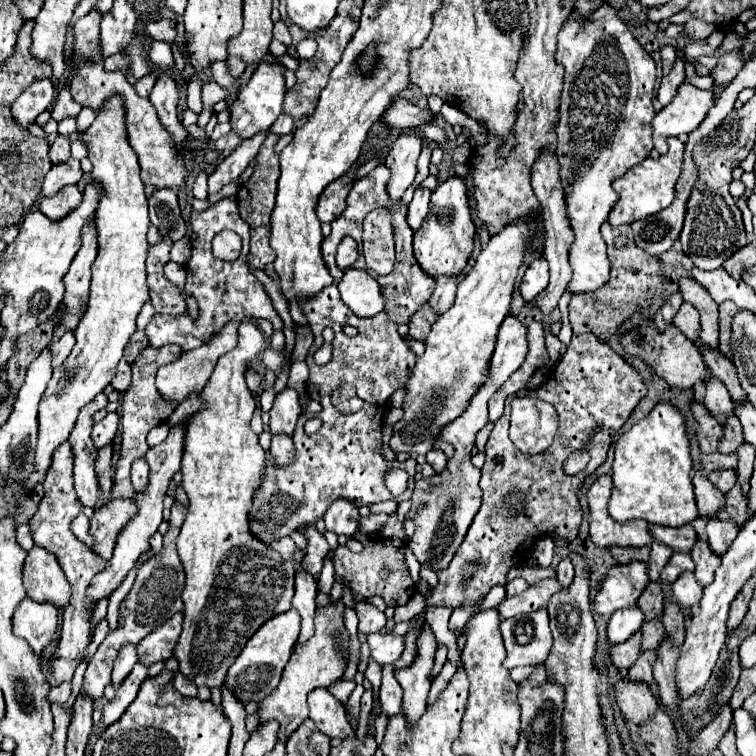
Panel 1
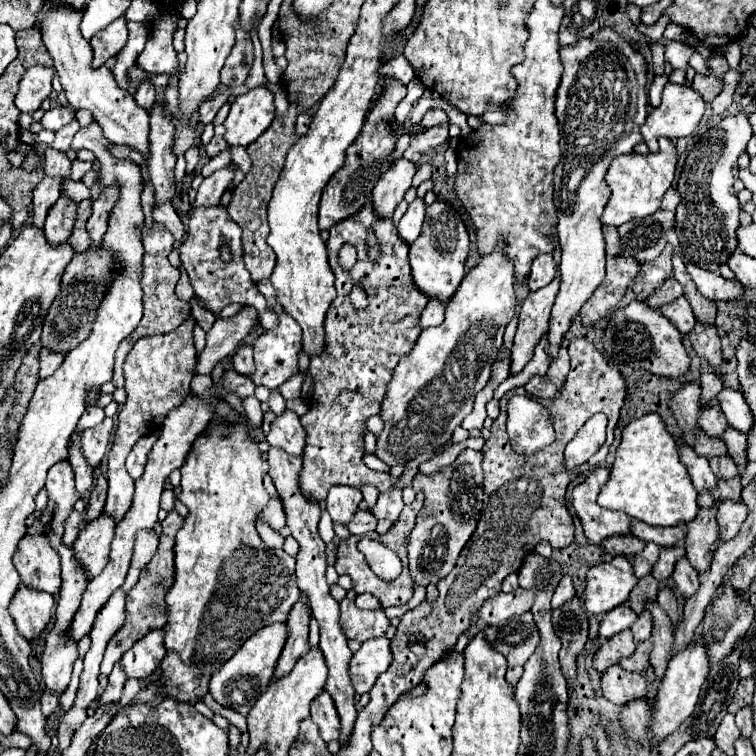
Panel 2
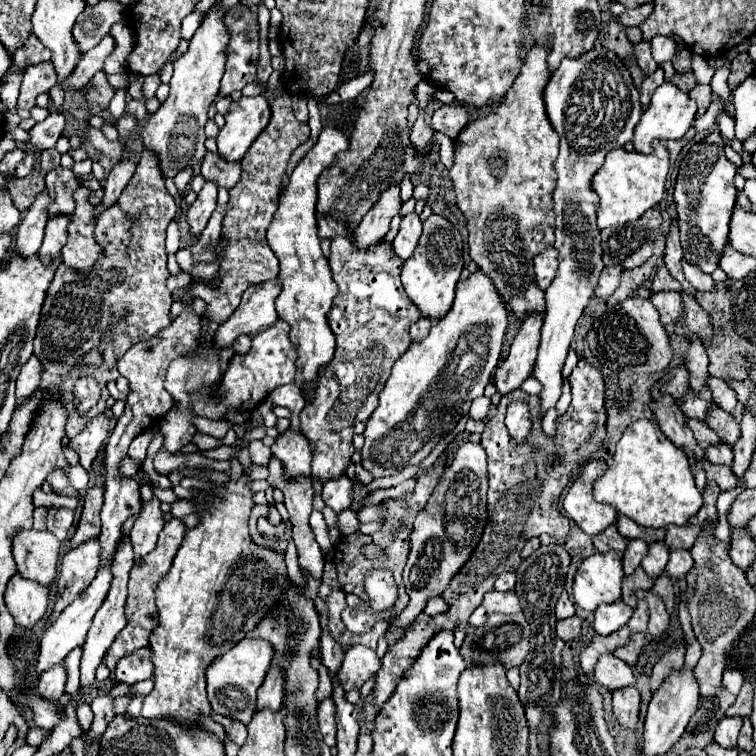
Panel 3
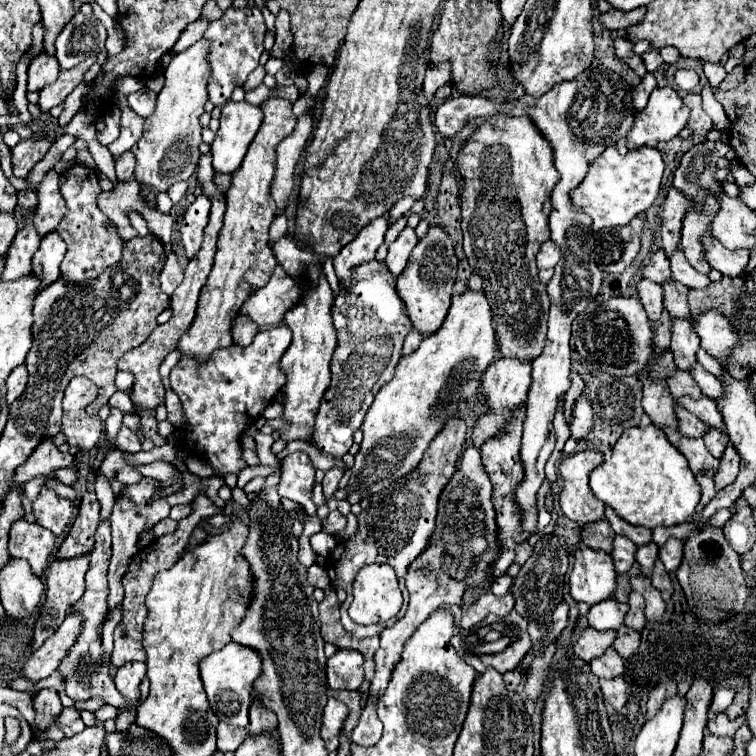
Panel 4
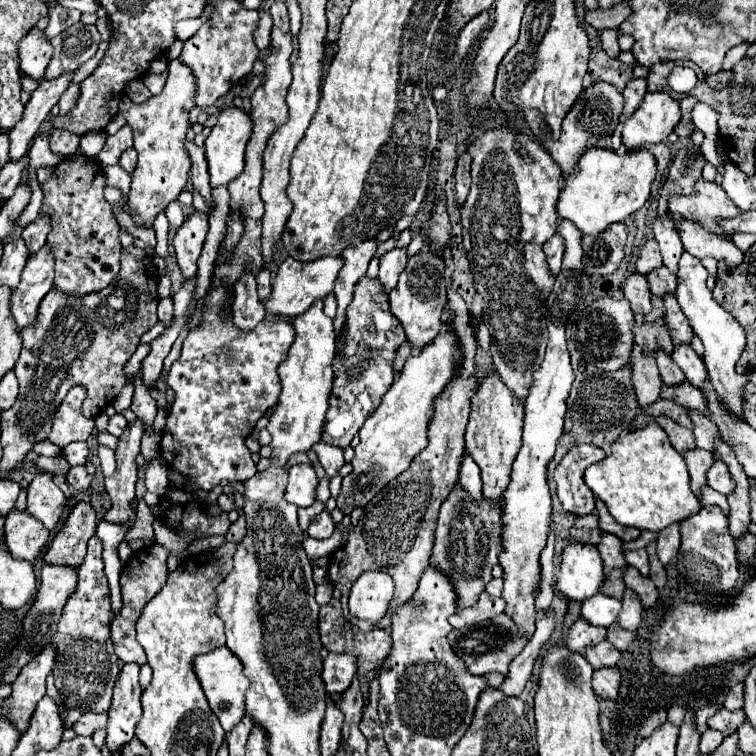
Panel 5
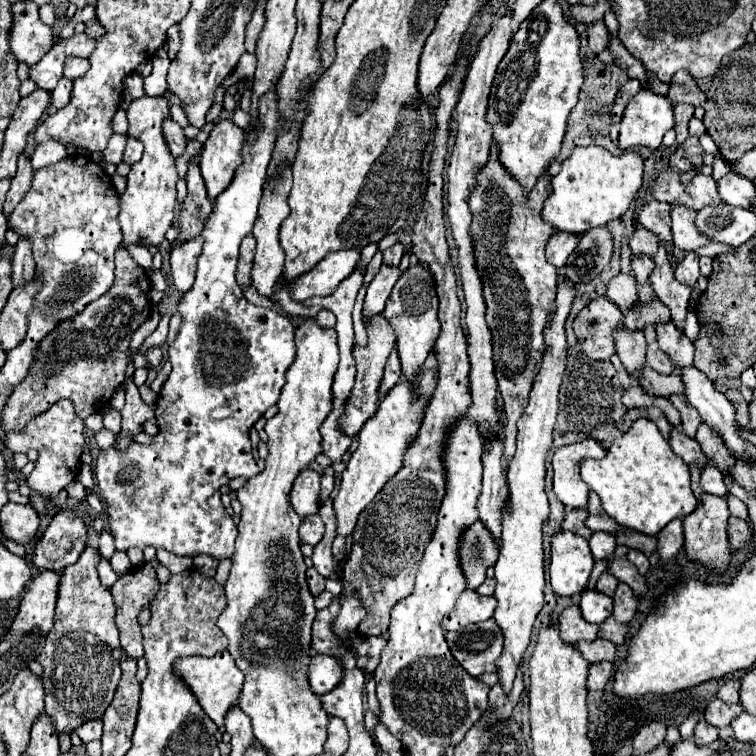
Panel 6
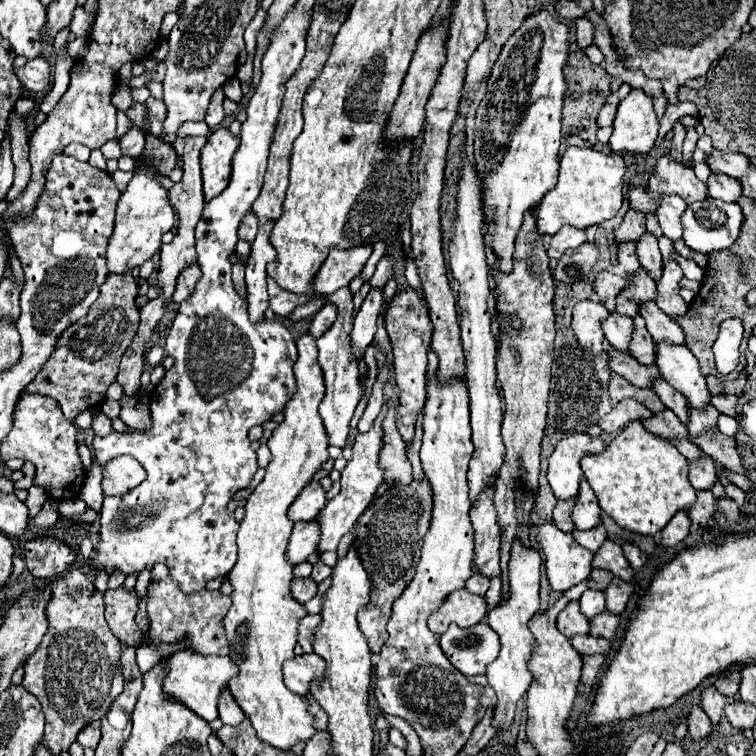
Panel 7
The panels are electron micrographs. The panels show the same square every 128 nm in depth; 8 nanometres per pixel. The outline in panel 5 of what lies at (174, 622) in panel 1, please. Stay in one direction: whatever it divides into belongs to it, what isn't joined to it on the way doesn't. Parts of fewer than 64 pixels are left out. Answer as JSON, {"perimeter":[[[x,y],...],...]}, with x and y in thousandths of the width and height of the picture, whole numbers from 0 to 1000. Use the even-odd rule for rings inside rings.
{"perimeter":[[[164,878],[153,899],[140,960],[140,987],[146,995],[159,995],[161,987],[177,976],[177,963],[188,947],[188,910],[183,905],[183,889],[183,878]]]}

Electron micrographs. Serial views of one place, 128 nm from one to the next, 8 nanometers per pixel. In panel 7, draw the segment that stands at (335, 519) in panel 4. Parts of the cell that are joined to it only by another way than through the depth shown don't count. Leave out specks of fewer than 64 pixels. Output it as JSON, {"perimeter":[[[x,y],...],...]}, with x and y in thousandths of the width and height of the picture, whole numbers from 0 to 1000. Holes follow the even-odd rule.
{"perimeter":[[[418,688],[389,693],[389,701],[381,717],[381,741],[386,741],[386,746],[405,743],[407,735],[418,730],[421,714],[423,714],[423,704],[421,704]]]}

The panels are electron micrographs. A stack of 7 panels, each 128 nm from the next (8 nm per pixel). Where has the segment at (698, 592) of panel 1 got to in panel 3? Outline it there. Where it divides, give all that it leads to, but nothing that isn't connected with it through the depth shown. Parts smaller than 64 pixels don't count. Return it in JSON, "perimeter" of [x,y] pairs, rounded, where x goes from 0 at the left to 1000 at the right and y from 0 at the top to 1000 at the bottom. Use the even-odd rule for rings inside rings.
{"perimeter":[[[905,725],[886,728],[886,741],[881,746],[881,757],[886,762],[892,762],[892,765],[902,765],[902,762],[907,762],[913,757],[915,746],[918,746],[918,741],[915,741],[910,728],[905,728]]]}

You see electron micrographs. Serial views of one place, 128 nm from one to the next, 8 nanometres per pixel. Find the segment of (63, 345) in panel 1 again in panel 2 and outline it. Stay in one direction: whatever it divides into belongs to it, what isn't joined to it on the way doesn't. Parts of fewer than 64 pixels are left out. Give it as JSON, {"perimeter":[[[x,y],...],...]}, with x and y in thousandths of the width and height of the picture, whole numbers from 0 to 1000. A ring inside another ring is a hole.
{"perimeter":[[[56,460],[50,466],[50,471],[53,471],[53,489],[50,489],[50,500],[53,503],[69,497],[77,489],[77,484],[82,481],[82,476],[85,476],[85,471],[79,471],[74,466],[63,466],[61,460]]]}

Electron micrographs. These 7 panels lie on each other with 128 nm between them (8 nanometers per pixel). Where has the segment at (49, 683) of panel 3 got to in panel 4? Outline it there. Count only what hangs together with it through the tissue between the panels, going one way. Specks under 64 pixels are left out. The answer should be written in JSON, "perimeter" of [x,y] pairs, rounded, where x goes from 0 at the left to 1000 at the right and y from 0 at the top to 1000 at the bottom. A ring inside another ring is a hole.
{"perimeter":[[[53,913],[45,921],[45,937],[48,937],[48,958],[42,963],[45,976],[53,976],[61,966],[74,960],[74,947],[82,942],[82,931],[74,913]]]}

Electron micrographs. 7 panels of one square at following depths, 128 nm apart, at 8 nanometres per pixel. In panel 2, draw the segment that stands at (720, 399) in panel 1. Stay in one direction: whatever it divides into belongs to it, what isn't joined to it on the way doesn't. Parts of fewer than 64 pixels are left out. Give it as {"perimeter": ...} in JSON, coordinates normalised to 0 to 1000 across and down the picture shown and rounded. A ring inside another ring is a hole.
{"perimeter":[[[929,481],[926,484],[926,513],[929,513],[929,521],[926,521],[926,532],[934,537],[958,511],[955,511],[955,503],[947,492],[937,492],[937,489],[944,489],[939,481]]]}

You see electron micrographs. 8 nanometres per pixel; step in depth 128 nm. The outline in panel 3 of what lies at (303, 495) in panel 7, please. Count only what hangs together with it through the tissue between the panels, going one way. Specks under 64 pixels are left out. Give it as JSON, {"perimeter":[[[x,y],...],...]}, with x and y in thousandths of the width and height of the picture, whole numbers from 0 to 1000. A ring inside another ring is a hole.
{"perimeter":[[[381,566],[373,577],[365,579],[365,587],[360,590],[360,601],[362,606],[370,608],[376,619],[376,630],[381,630],[381,635],[389,635],[394,630],[410,630],[413,598],[407,582],[397,571]],[[415,675],[415,677],[410,680],[410,698],[413,698],[413,704],[415,704],[415,709],[418,709],[418,717],[423,720],[426,730],[434,733],[434,730],[439,728],[439,717],[437,717],[437,712],[434,712],[434,696],[431,696],[431,690],[429,690],[426,677]]]}

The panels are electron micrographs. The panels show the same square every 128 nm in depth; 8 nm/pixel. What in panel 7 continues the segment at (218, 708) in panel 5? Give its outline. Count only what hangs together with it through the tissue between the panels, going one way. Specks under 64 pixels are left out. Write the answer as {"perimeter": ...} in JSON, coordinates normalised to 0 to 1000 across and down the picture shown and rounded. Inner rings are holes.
{"perimeter":[[[254,857],[235,860],[220,873],[220,894],[217,894],[217,923],[228,923],[254,942],[259,942],[267,952],[280,955],[288,950],[288,921],[302,907],[302,899],[315,892],[315,881],[302,868],[270,868]]]}

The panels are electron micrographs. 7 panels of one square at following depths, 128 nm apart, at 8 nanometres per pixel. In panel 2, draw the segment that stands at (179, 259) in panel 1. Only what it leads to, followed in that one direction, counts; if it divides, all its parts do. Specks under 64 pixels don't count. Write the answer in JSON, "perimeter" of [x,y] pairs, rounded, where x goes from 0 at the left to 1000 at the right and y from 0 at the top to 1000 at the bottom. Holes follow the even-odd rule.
{"perimeter":[[[238,351],[237,353],[239,366],[234,373],[231,389],[237,396],[250,399],[250,397],[258,390],[257,384],[251,376],[251,370],[246,357],[241,351]]]}

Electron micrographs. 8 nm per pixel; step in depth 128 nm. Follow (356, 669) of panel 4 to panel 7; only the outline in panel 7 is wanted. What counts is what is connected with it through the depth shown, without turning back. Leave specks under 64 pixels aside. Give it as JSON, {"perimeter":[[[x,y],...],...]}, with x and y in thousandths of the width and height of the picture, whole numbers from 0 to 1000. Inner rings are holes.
{"perimeter":[[[399,865],[389,868],[386,873],[376,876],[376,905],[389,915],[389,918],[407,918],[410,915],[410,902],[415,897],[426,897],[429,892],[429,873],[418,865]]]}

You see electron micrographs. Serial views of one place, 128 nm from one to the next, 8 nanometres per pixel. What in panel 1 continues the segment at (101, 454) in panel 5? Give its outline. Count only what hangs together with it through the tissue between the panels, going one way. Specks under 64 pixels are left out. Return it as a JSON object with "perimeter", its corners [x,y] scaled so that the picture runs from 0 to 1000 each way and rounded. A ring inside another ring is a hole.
{"perimeter":[[[320,426],[315,434],[315,458],[288,476],[275,508],[267,516],[267,529],[272,532],[272,540],[254,548],[246,563],[241,646],[246,648],[251,669],[233,714],[235,735],[246,757],[246,772],[241,780],[241,839],[230,854],[230,870],[235,873],[235,886],[246,897],[251,897],[259,907],[272,910],[294,907],[302,884],[320,862],[323,852],[339,839],[339,833],[349,823],[373,810],[381,810],[389,788],[392,746],[386,741],[376,741],[365,728],[344,717],[331,704],[328,693],[333,656],[349,635],[352,598],[341,587],[341,574],[336,574],[331,566],[339,532],[325,511],[323,495],[349,463],[349,458],[352,450],[341,431],[336,426]]]}

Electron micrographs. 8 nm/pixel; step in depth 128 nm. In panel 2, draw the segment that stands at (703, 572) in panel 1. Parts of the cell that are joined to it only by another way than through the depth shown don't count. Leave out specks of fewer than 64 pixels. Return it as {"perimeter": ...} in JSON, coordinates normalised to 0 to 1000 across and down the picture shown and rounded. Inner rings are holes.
{"perimeter":[[[944,664],[942,672],[926,672],[923,683],[907,693],[907,712],[905,712],[907,735],[923,757],[931,757],[942,741],[939,722],[950,712],[947,677],[950,677],[950,664]]]}

